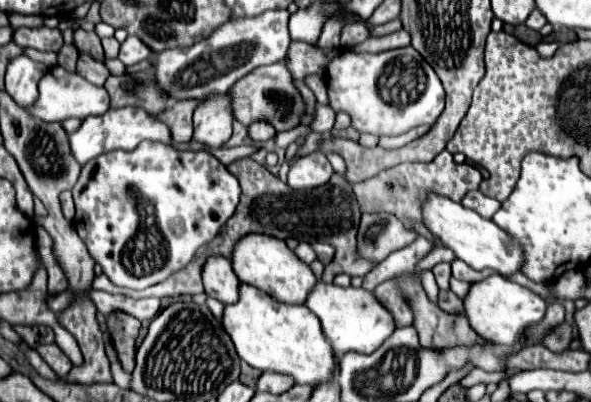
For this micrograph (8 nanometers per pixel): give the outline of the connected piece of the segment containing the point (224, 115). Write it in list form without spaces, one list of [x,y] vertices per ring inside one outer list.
[[[227,95],[207,97],[193,115],[193,141],[199,141],[207,147],[221,147],[231,137],[233,109]]]

